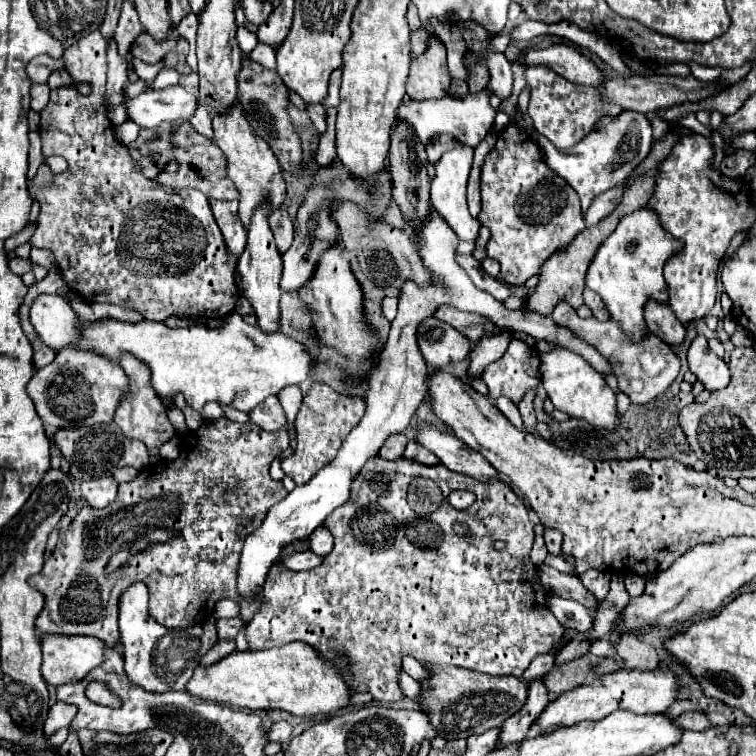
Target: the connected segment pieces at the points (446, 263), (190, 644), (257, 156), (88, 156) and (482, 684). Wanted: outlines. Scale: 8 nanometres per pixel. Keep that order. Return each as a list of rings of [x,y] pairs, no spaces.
[[[435,210],[417,228],[417,238],[419,238],[419,242],[417,242],[419,258],[423,260],[423,266],[431,272],[435,282],[431,282],[429,286],[419,286],[413,280],[403,282],[401,294],[399,294],[397,318],[391,322],[391,332],[389,332],[389,338],[385,342],[381,362],[369,378],[369,392],[365,396],[365,402],[367,402],[365,416],[351,430],[351,434],[345,438],[337,456],[327,466],[323,466],[307,484],[297,486],[293,492],[289,492],[289,496],[285,500],[277,502],[269,510],[261,530],[253,532],[253,536],[247,538],[243,552],[241,552],[239,586],[237,586],[241,590],[241,594],[247,596],[247,598],[257,598],[257,600],[261,598],[261,592],[263,592],[261,586],[265,584],[265,576],[267,576],[269,568],[275,564],[275,560],[281,552],[281,546],[295,542],[297,538],[309,536],[317,526],[323,524],[323,520],[335,508],[343,506],[349,500],[351,484],[355,482],[363,464],[369,458],[375,458],[379,454],[381,446],[385,444],[385,440],[391,434],[403,432],[409,426],[409,420],[413,418],[415,410],[419,408],[419,404],[427,396],[425,394],[427,392],[425,382],[427,382],[427,376],[429,376],[429,366],[427,366],[427,362],[421,356],[421,350],[417,346],[417,326],[425,318],[433,316],[435,310],[441,304],[447,304],[447,306],[453,306],[453,308],[465,310],[465,312],[477,312],[477,314],[489,318],[499,328],[523,332],[523,334],[533,336],[535,340],[557,342],[559,346],[583,356],[591,366],[597,368],[597,372],[603,372],[603,374],[613,372],[609,360],[603,354],[599,354],[595,350],[595,346],[591,346],[589,342],[585,342],[583,338],[573,334],[569,328],[555,324],[551,316],[541,316],[541,314],[531,312],[527,308],[507,310],[503,302],[499,302],[491,294],[475,288],[475,284],[471,282],[467,272],[455,262],[455,250],[457,250],[457,244],[459,244],[457,234]]]
[[[137,582],[119,602],[119,630],[123,642],[123,658],[125,658],[125,674],[131,684],[143,688],[145,692],[163,694],[169,690],[185,690],[195,666],[207,654],[209,646],[217,644],[217,626],[215,618],[209,618],[205,624],[195,624],[179,630],[171,630],[153,620],[147,612],[147,586]]]
[[[233,106],[229,114],[223,114],[221,118],[213,118],[213,140],[223,150],[227,158],[227,176],[233,180],[237,192],[239,192],[239,218],[249,230],[251,216],[257,208],[267,208],[267,214],[273,214],[283,206],[285,200],[285,180],[281,174],[281,166],[273,150],[269,150],[269,144],[253,132],[249,126],[245,114],[241,114],[241,106]]]
[[[93,30],[89,36],[81,38],[77,44],[73,44],[69,50],[65,50],[63,58],[65,58],[65,68],[69,70],[69,74],[77,80],[77,82],[89,82],[91,84],[91,94],[83,96],[77,92],[77,88],[71,88],[71,86],[63,86],[63,88],[55,88],[51,90],[51,100],[47,104],[47,108],[41,112],[41,142],[43,142],[43,158],[47,160],[49,156],[63,156],[67,160],[67,170],[65,172],[59,172],[55,174],[47,162],[43,162],[39,166],[39,172],[37,176],[29,182],[29,192],[31,192],[31,198],[33,200],[39,200],[41,204],[41,210],[39,210],[39,226],[35,230],[35,234],[31,236],[31,244],[37,246],[37,248],[47,248],[55,254],[55,260],[57,260],[57,266],[59,270],[63,272],[63,278],[65,282],[69,284],[71,290],[79,292],[81,298],[89,300],[89,302],[105,302],[105,304],[117,304],[125,310],[135,310],[139,312],[143,318],[147,320],[157,320],[157,322],[163,322],[167,320],[169,316],[185,316],[185,318],[219,318],[219,316],[229,316],[239,298],[241,298],[241,292],[237,288],[237,258],[233,258],[231,254],[227,254],[225,250],[225,242],[223,242],[223,236],[221,236],[221,230],[217,228],[211,210],[209,210],[209,202],[197,202],[199,206],[203,208],[193,208],[193,202],[191,202],[191,190],[173,190],[173,188],[167,188],[167,186],[161,186],[159,182],[149,182],[149,178],[145,178],[143,174],[137,174],[133,170],[133,162],[129,162],[129,152],[127,152],[127,146],[123,146],[121,142],[115,140],[113,136],[113,128],[111,128],[111,122],[107,118],[107,108],[105,108],[105,102],[103,102],[103,96],[105,96],[105,72],[107,72],[107,58],[105,58],[105,52],[107,52],[107,46],[105,46],[105,40],[101,38],[101,32],[99,30]]]
[[[435,666],[429,670],[429,678],[421,682],[421,694],[415,698],[415,702],[421,706],[421,712],[429,716],[429,722],[437,730],[437,734],[445,736],[447,740],[465,740],[473,734],[483,734],[489,728],[503,726],[509,716],[521,710],[521,706],[525,704],[525,694],[527,684],[519,678],[489,678],[489,674],[477,674],[465,668]]]

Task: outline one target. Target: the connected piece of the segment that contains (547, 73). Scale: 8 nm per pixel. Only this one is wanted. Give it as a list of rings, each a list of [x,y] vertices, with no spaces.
[[[547,66],[527,68],[525,78],[527,84],[531,86],[531,102],[527,112],[533,120],[533,126],[559,150],[573,148],[577,142],[581,142],[603,116],[617,116],[623,112],[621,106],[613,106],[613,104],[605,106],[605,102],[597,102],[595,88],[581,88],[577,84],[571,84],[559,74],[551,72]]]

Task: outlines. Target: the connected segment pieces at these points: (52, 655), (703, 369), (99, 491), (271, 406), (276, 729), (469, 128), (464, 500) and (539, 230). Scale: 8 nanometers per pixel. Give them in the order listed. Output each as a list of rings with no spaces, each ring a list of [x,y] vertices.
[[[41,634],[43,666],[41,676],[51,686],[79,682],[103,662],[105,644],[93,636]]]
[[[697,336],[691,342],[687,350],[687,364],[689,364],[689,370],[709,392],[725,388],[729,384],[729,368],[721,358],[717,358],[709,350],[705,336]]]
[[[97,478],[89,482],[81,482],[81,492],[89,506],[105,508],[115,500],[117,484],[113,478]]]
[[[277,396],[267,398],[259,406],[255,406],[253,412],[249,412],[249,416],[251,416],[251,422],[259,424],[267,432],[277,432],[277,430],[289,432],[289,422],[287,422],[287,416],[285,416]]]
[[[277,720],[277,722],[267,730],[267,738],[269,738],[269,742],[285,744],[285,742],[289,742],[289,738],[291,738],[291,730],[293,730],[293,726],[291,726],[289,722]]]
[[[487,89],[483,91],[466,96],[466,100],[463,98],[455,98],[455,96],[445,96],[441,100],[409,100],[405,104],[399,106],[399,120],[405,118],[405,122],[409,122],[409,126],[413,126],[415,134],[417,134],[417,140],[421,144],[427,144],[433,136],[437,134],[453,134],[461,144],[467,144],[471,148],[475,148],[491,130],[493,126],[493,118],[495,118],[495,108],[489,103],[490,93]]]
[[[457,490],[457,492],[449,494],[449,502],[451,502],[451,506],[455,506],[459,510],[465,510],[475,502],[475,494],[469,492],[469,490]]]
[[[515,124],[499,134],[495,148],[485,158],[481,202],[483,208],[477,218],[491,230],[487,256],[501,264],[501,278],[513,286],[523,286],[549,256],[585,230],[577,192],[545,164],[539,146]]]

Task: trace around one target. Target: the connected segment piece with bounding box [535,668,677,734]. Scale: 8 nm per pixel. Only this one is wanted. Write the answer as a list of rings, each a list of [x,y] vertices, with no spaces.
[[[615,670],[611,674],[605,674],[591,684],[577,686],[569,692],[563,692],[557,700],[549,702],[547,708],[541,712],[541,716],[535,720],[541,734],[545,734],[549,728],[567,728],[575,726],[579,722],[591,720],[603,720],[615,710],[629,710],[635,714],[659,714],[665,708],[673,704],[677,696],[677,684],[671,670],[653,670],[653,672],[641,672],[641,670]]]

